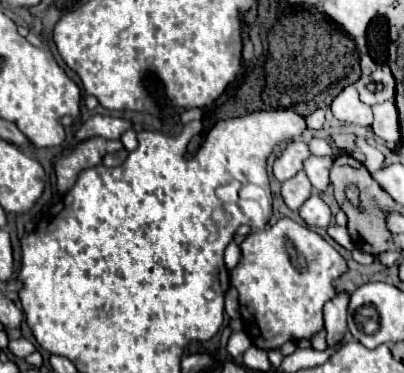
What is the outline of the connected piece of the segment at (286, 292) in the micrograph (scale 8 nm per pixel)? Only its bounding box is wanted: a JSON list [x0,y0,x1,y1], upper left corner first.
[229,218,347,350]

